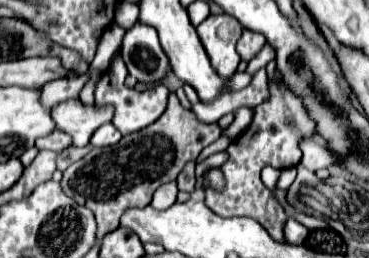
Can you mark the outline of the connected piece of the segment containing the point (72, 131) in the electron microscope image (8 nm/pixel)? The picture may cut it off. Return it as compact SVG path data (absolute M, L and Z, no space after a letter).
M81 100L77 102L61 102L51 108L51 118L55 120L55 126L69 136L73 136L71 146L87 146L91 134L103 126L105 122L111 122L113 118L113 106L85 106Z

